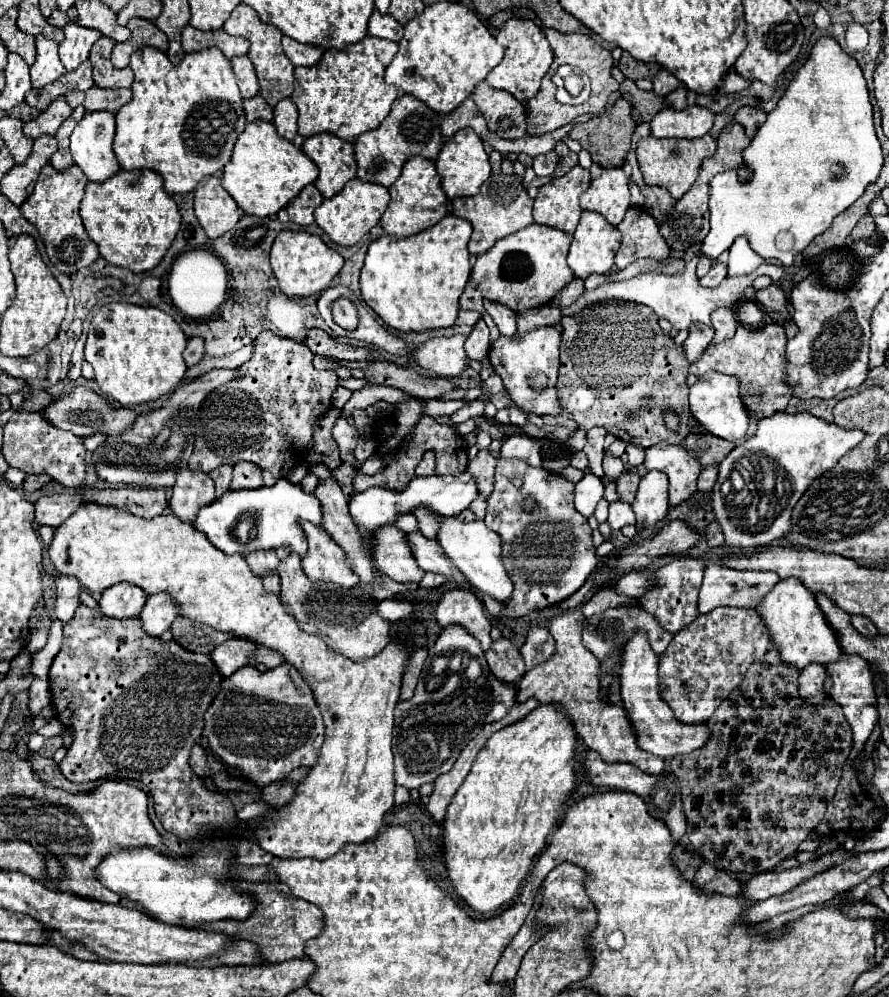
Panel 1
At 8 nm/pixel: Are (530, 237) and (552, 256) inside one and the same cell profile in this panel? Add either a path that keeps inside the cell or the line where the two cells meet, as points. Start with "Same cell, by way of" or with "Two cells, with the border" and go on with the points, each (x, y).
Same cell, by way of (536, 249)

